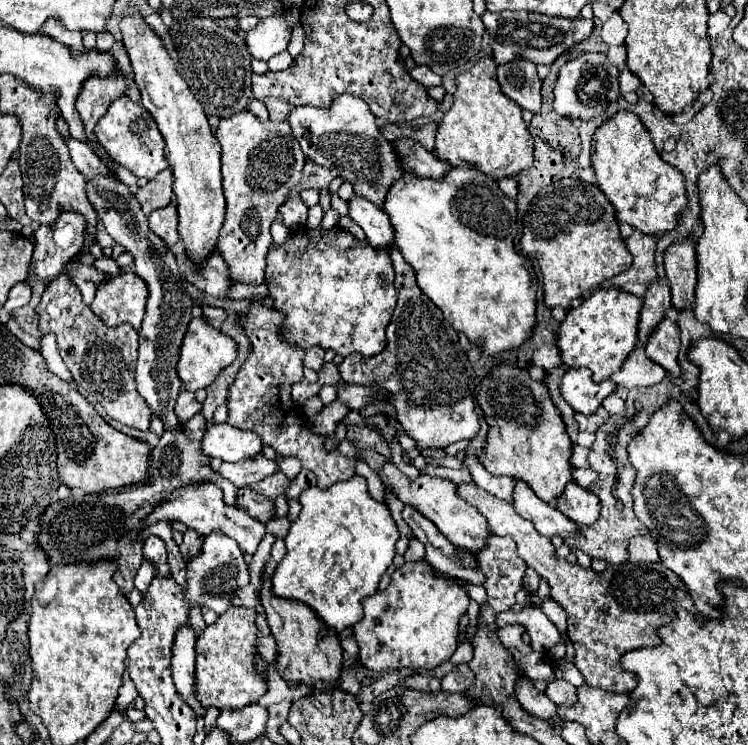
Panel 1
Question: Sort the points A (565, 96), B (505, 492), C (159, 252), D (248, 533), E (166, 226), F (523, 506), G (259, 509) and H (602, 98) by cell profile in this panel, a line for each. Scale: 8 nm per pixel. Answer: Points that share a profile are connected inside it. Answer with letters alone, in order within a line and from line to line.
A H
B
C
D
E
F
G

